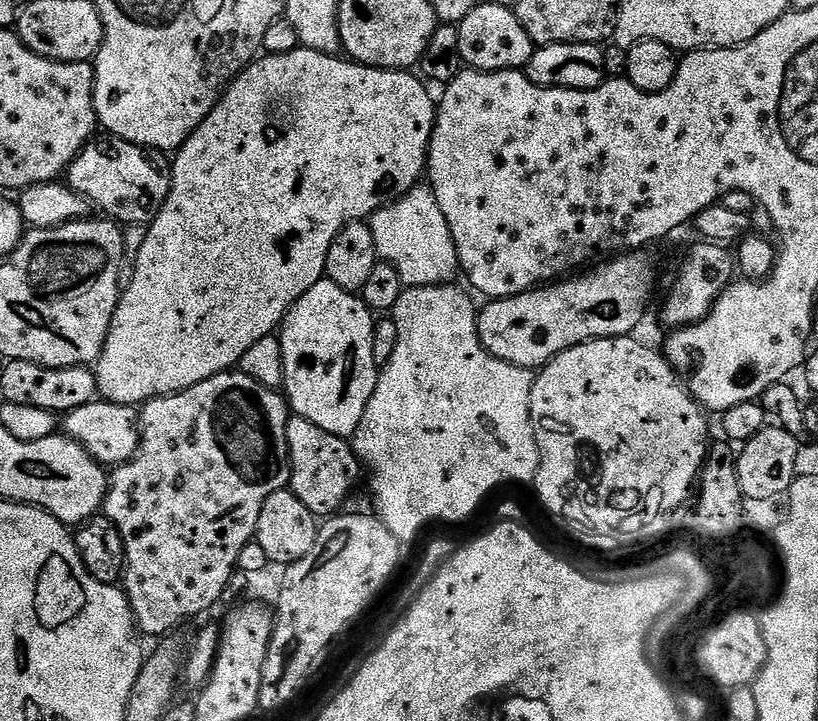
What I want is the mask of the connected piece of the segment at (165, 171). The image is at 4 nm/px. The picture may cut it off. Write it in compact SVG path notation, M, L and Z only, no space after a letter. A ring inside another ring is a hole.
M111 134L93 138L84 145L84 149L74 158L66 173L66 183L78 194L82 194L97 209L100 208L105 217L111 218L121 225L151 224L162 210L172 185L172 166L169 157L163 152L153 151L151 155L145 149L125 140L119 140Z

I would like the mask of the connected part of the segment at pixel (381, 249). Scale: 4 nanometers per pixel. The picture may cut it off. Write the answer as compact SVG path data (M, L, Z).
M414 187L405 196L379 208L370 217L370 227L377 257L394 266L405 286L434 286L457 279L455 276L460 272L458 250L450 226L446 226L446 214L442 214L442 206L438 206L431 187Z

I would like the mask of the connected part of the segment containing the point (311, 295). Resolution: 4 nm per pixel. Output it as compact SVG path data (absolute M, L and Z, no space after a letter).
M327 278L292 304L278 329L284 363L283 395L295 415L335 436L355 437L376 389L374 313L357 293L342 290Z

